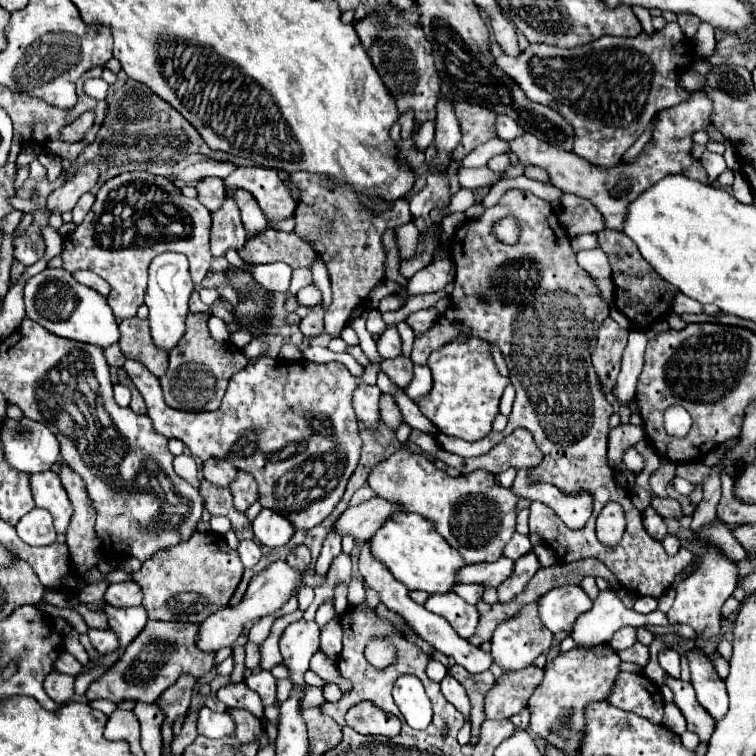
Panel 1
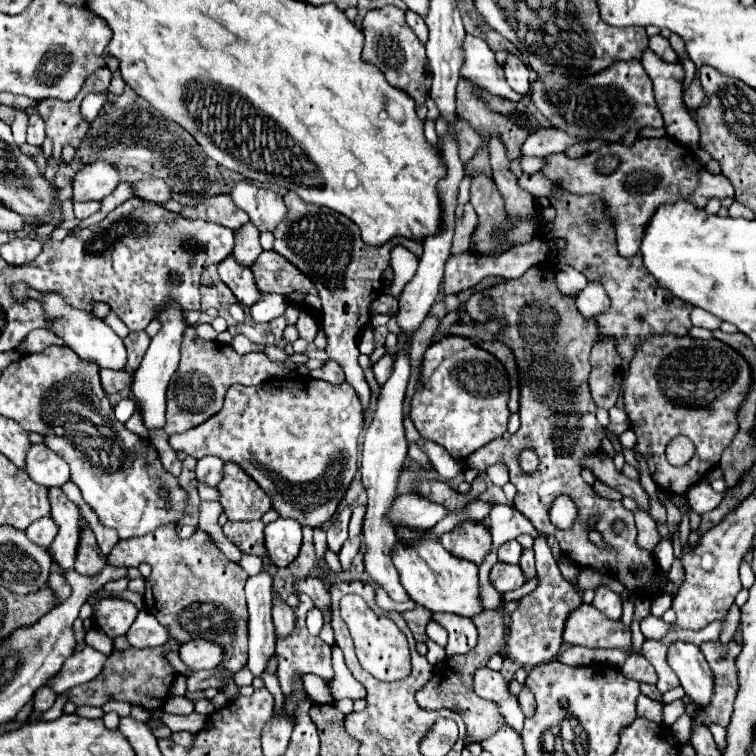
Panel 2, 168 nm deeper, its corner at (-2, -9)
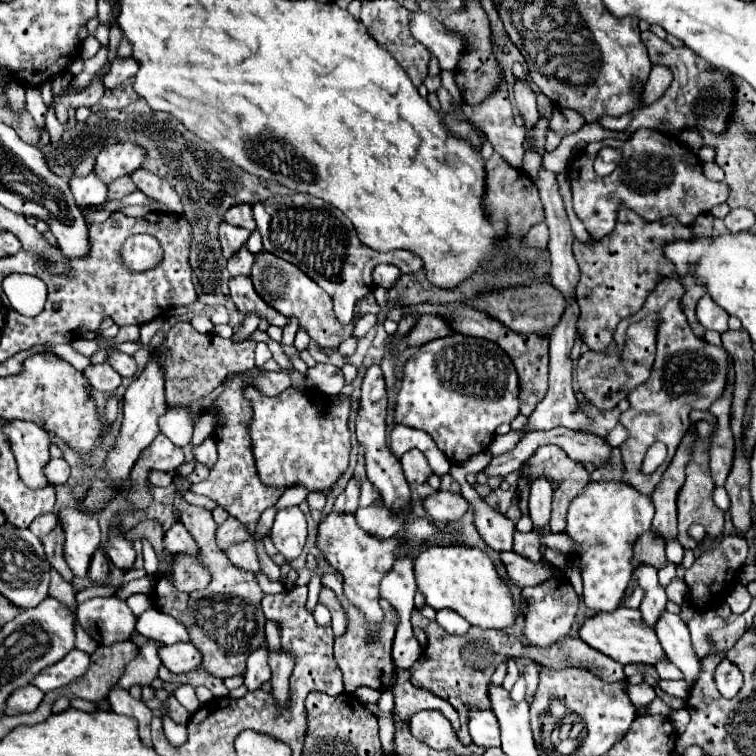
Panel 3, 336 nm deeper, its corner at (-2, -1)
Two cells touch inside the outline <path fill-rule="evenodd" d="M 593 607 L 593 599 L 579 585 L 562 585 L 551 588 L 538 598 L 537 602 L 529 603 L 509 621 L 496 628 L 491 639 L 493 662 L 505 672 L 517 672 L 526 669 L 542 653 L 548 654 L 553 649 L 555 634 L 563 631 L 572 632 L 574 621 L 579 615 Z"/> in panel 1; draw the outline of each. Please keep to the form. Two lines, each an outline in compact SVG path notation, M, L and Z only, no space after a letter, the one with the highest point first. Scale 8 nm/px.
M579 585L551 588L537 600L538 615L552 634L572 632L579 615L593 607L593 599Z
M537 602L529 603L509 621L502 623L496 628L491 639L491 654L493 662L505 672L517 672L526 669L534 663L534 660L542 653L548 654L553 649L552 643L555 639L549 629L543 626L538 615Z

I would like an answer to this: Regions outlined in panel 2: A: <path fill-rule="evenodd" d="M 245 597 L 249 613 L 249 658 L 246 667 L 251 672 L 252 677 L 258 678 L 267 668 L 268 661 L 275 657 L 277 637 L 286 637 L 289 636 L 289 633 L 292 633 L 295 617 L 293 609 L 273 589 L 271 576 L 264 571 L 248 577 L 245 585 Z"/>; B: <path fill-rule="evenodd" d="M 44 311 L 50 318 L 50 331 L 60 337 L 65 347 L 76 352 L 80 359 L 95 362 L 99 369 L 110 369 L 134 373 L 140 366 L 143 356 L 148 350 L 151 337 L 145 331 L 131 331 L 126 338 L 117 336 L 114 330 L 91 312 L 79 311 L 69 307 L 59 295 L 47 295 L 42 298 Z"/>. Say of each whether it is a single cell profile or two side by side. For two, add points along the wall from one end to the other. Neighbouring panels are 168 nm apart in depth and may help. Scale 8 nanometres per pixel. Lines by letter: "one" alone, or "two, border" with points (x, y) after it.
A: two, border (273, 589), (271, 592), (271, 616), (277, 636)
B: two, border (123, 339), (122, 343), (126, 351), (125, 368)

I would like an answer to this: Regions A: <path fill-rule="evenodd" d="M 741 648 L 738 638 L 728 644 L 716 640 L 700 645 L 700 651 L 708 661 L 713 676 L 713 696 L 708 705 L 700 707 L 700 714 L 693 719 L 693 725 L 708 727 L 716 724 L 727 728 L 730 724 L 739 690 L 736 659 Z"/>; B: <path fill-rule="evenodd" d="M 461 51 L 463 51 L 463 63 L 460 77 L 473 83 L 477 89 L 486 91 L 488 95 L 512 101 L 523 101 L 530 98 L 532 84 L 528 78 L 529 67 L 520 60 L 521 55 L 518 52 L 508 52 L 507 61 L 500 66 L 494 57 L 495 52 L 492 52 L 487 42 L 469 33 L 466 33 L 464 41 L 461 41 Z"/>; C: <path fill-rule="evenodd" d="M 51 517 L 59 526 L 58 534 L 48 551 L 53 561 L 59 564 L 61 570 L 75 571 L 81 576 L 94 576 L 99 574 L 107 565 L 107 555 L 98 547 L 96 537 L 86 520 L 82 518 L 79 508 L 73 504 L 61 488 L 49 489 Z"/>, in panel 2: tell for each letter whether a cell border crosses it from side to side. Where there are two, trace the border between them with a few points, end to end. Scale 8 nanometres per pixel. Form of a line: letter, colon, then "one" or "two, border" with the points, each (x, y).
A: one
B: two, border (503, 66), (502, 70), (507, 84), (525, 98)
C: two, border (82, 518), (80, 520), (82, 537), (76, 551), (75, 570)

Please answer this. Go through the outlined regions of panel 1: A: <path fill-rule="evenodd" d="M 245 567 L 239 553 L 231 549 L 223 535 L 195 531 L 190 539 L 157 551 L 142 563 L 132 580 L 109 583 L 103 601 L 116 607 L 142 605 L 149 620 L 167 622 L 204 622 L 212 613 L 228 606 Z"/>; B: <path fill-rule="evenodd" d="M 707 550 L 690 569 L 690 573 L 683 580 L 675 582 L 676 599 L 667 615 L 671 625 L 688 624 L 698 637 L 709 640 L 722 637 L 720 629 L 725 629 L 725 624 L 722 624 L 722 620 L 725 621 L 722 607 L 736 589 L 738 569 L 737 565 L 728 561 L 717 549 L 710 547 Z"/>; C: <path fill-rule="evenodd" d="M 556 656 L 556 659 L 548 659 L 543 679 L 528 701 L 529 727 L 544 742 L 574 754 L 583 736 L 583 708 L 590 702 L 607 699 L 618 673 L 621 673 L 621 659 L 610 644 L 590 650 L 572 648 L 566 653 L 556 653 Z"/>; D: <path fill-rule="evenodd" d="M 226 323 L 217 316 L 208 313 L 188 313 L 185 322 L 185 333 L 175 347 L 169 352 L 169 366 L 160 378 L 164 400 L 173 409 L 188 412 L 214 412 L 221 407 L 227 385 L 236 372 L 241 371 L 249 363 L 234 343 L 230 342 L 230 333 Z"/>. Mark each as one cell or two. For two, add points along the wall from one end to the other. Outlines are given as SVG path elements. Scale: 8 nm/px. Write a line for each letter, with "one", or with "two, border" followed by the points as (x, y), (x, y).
A: two, border (132, 580), (142, 591), (142, 604)
B: one
C: one
D: two, border (210, 316), (206, 322), (209, 333), (218, 341), (229, 340)

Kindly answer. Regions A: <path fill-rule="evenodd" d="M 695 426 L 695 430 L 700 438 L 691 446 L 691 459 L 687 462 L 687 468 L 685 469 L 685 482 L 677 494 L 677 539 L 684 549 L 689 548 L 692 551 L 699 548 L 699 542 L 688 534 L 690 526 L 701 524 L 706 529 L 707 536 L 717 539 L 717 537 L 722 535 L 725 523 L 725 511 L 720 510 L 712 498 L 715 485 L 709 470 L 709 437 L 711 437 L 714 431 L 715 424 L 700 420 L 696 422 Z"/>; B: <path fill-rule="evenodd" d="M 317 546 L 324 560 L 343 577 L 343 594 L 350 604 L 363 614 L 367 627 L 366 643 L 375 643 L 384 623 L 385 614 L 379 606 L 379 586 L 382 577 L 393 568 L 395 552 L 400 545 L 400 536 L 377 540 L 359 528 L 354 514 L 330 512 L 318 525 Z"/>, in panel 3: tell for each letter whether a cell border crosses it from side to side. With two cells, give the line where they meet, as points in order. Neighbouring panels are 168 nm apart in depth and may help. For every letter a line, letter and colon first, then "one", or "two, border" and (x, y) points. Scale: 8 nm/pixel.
A: one
B: one

